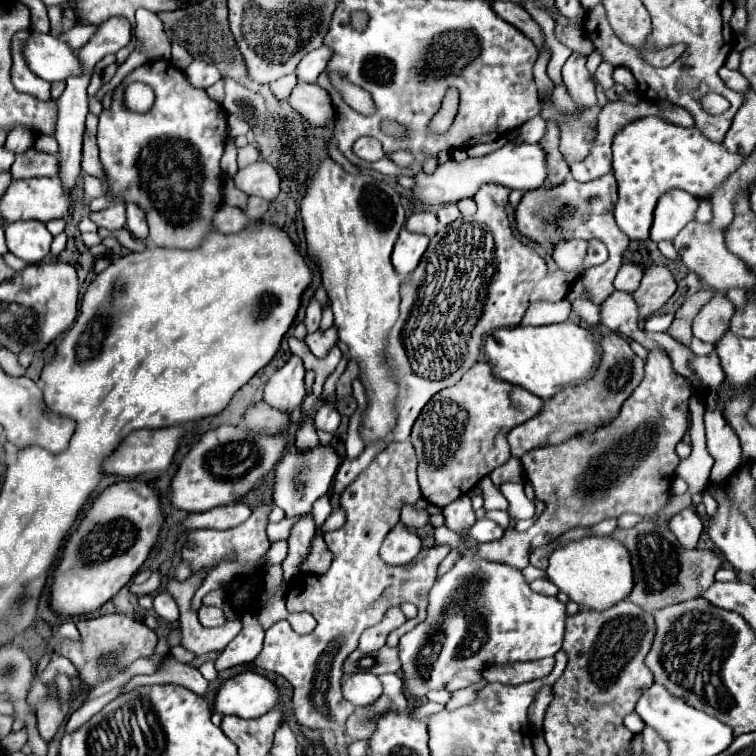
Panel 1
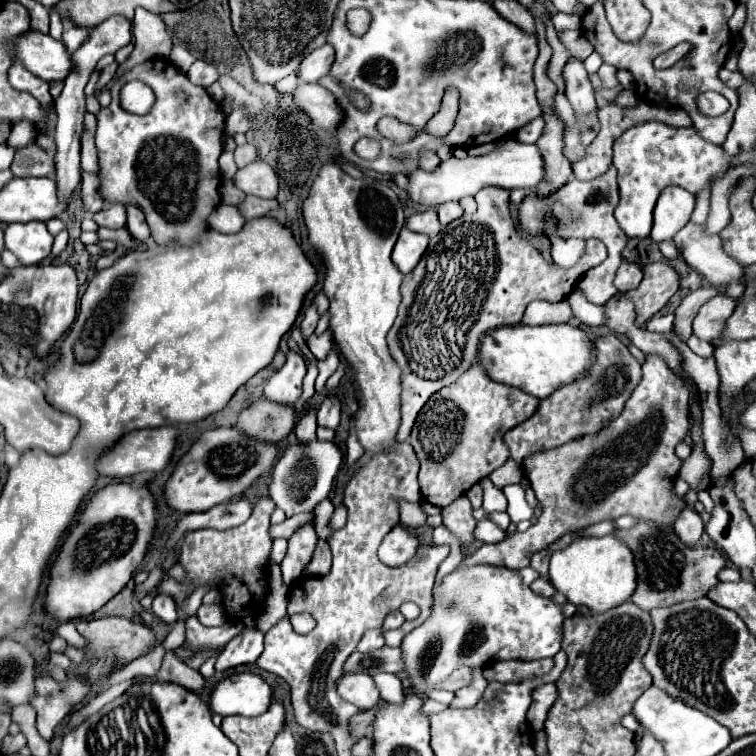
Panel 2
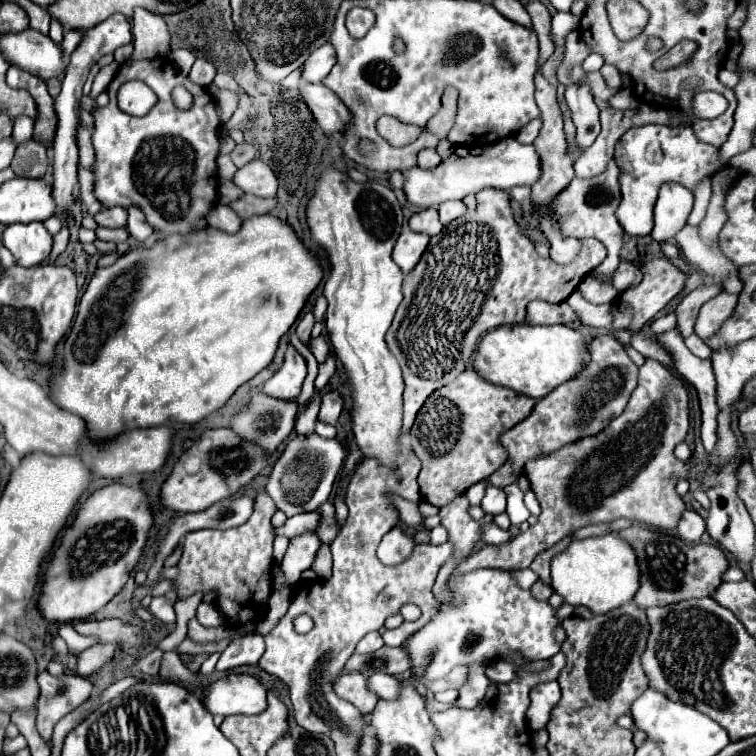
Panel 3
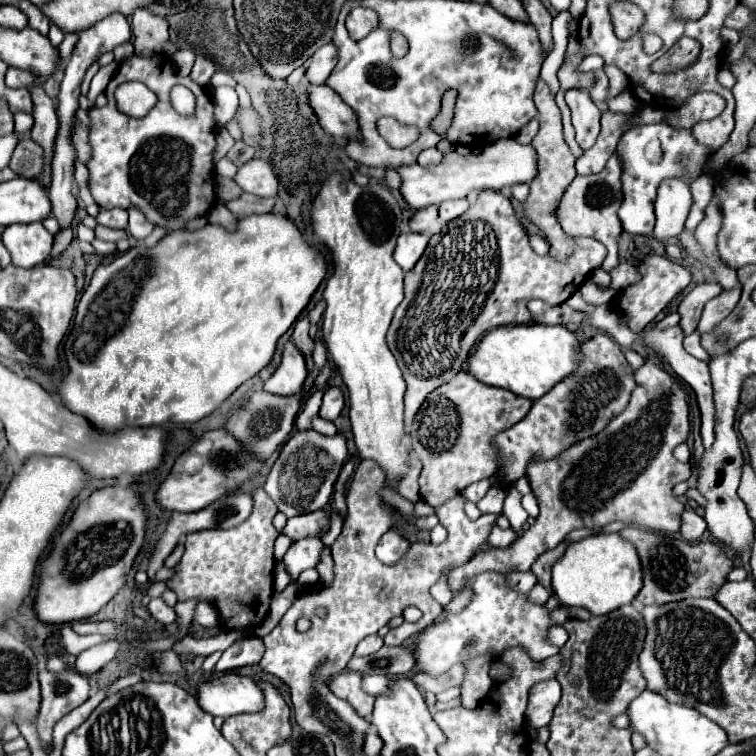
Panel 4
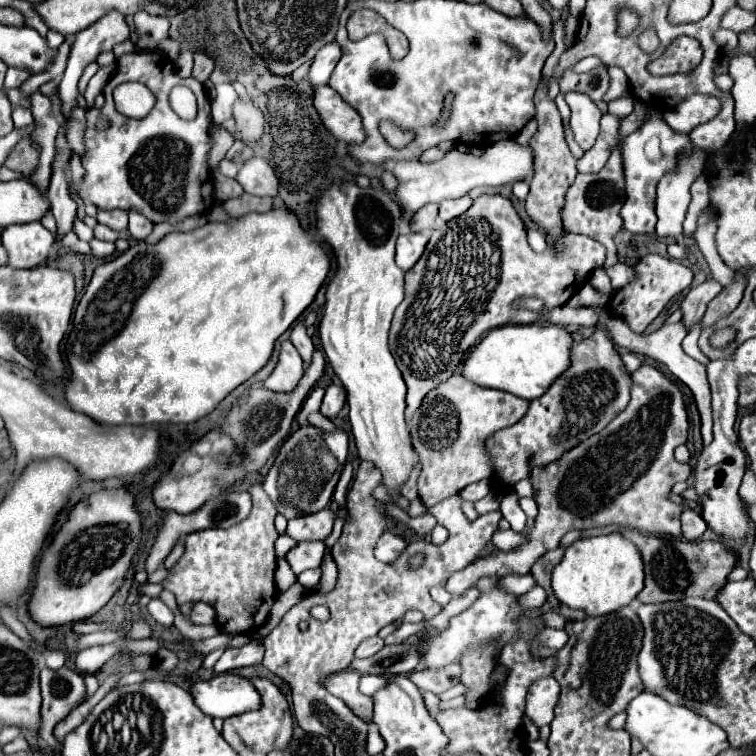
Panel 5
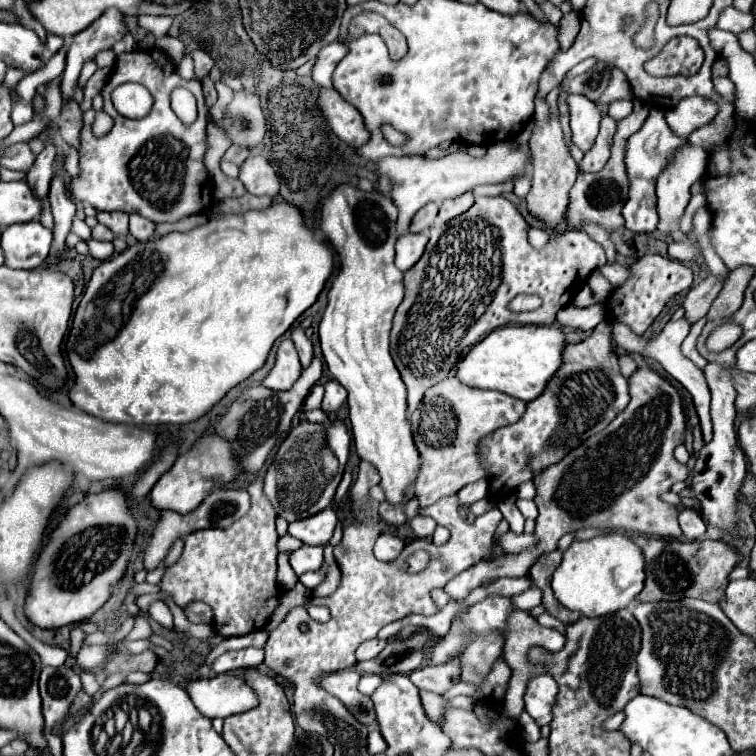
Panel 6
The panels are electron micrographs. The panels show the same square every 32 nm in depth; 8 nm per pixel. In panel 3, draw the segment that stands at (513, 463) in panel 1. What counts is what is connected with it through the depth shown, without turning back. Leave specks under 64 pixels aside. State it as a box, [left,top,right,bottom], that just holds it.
[488,464,516,488]

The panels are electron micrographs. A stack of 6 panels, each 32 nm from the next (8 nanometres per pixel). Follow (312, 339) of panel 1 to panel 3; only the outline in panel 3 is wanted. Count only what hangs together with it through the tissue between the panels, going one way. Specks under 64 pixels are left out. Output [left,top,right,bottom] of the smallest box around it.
[310,336,330,364]

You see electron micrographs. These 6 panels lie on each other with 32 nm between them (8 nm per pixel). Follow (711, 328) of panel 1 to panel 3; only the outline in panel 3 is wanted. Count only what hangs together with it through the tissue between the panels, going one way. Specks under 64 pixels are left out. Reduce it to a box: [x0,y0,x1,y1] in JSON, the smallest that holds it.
[694,292,738,338]

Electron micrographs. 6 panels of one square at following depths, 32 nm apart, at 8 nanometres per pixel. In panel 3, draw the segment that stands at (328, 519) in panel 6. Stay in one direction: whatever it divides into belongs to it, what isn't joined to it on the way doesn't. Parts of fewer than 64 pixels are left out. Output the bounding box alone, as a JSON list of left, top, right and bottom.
[276,512,320,538]

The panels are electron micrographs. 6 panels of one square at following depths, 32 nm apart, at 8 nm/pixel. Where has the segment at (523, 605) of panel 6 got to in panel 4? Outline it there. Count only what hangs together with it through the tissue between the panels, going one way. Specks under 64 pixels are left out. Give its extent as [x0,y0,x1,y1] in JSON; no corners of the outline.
[528,584,550,604]

